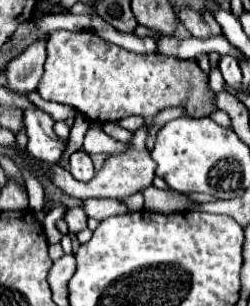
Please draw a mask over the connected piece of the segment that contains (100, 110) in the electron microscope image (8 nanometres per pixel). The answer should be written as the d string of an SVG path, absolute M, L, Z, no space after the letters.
M59 30L49 36L53 36L54 39L47 44L47 59L39 83L39 95L47 101L71 105L91 121L109 123L129 115L141 115L145 121L149 121L157 111L165 107L181 107L189 117L207 117L213 111L217 111L215 105L217 93L209 89L209 75L199 67L195 59L175 59L175 57L163 57L159 53L151 55L129 53L113 43L107 43L95 31L73 33L73 31Z

